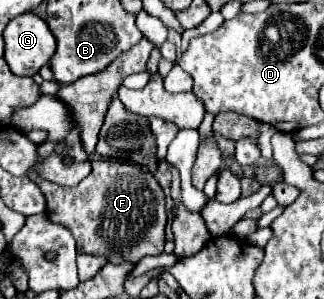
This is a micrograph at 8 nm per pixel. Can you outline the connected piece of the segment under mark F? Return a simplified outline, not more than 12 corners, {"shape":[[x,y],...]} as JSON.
{"shape":[[92,160],[74,188],[28,177],[80,252],[164,252],[164,192],[134,162]]}

